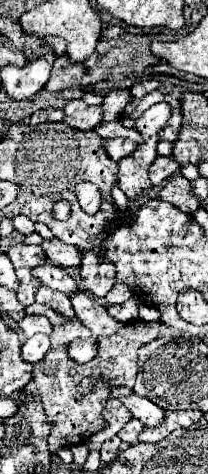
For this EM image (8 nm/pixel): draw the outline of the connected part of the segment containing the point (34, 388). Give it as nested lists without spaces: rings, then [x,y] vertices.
[[[32,304],[26,308],[26,314],[44,314],[52,324],[52,334],[50,334],[52,348],[44,356],[44,360],[34,364],[32,382],[28,382],[24,388],[26,394],[38,398],[44,406],[46,422],[50,424],[48,450],[54,452],[60,446],[84,444],[90,440],[92,434],[96,434],[104,426],[102,408],[106,400],[110,398],[110,388],[102,380],[108,378],[112,386],[132,388],[136,380],[136,372],[138,372],[138,366],[136,366],[138,348],[160,336],[160,322],[144,324],[144,320],[136,318],[136,322],[128,322],[114,338],[100,338],[98,356],[94,360],[90,360],[88,364],[76,364],[74,360],[68,358],[66,348],[76,338],[90,338],[90,330],[86,330],[86,326],[78,322],[78,318],[66,320],[46,304]]]

